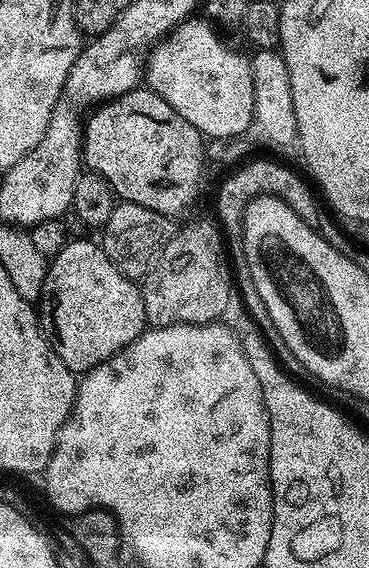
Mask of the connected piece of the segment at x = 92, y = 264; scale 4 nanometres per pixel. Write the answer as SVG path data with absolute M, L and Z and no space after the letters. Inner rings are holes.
M71 238L66 248L55 259L49 260L50 268L44 277L42 298L36 303L38 322L46 334L53 358L64 361L69 371L75 373L88 372L108 361L120 353L120 349L136 341L136 337L140 337L148 327L141 286L112 265L97 242L90 242L89 238Z

